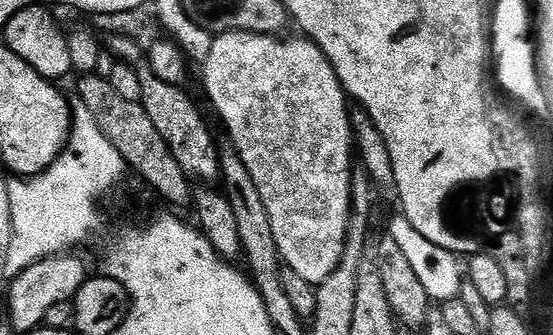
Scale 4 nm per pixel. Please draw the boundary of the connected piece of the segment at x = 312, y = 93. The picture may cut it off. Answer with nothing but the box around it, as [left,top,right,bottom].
[203,31,354,285]

